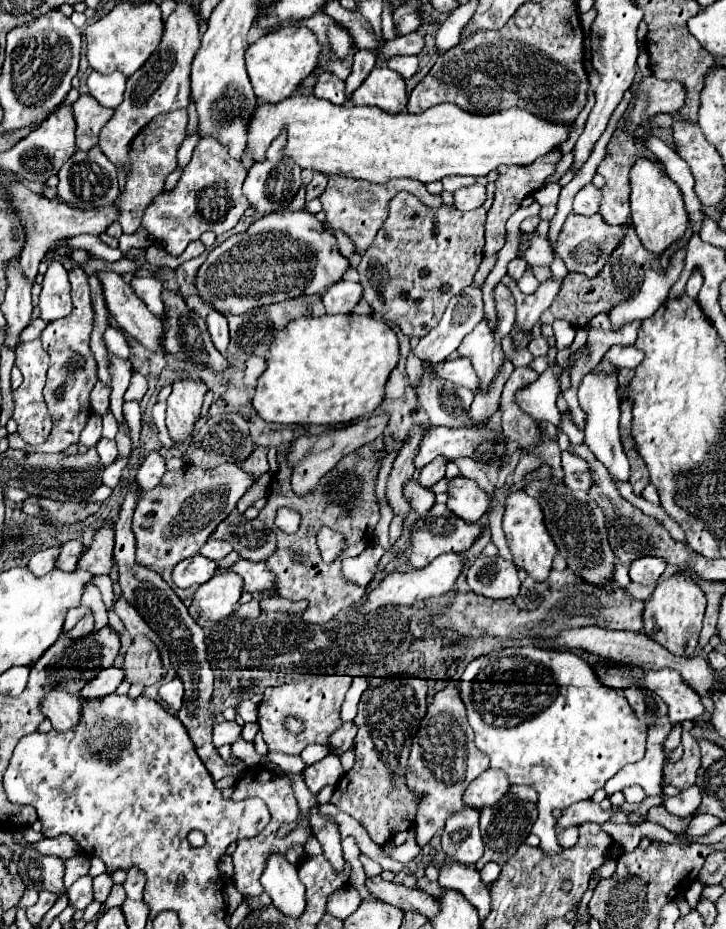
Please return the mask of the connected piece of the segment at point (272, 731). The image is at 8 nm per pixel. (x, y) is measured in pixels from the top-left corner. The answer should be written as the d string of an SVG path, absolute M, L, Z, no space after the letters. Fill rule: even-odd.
M338 674L334 676L296 676L288 684L278 688L266 688L264 698L258 706L258 724L264 736L264 742L274 752L284 752L287 755L300 755L308 744L328 744L328 736L342 726L340 706L352 682ZM288 714L298 716L306 730L302 734L292 734L284 728L284 718Z

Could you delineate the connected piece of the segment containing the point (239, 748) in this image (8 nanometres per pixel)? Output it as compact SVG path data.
M242 738L236 740L236 744L232 744L232 754L238 756L246 766L256 766L262 760L262 756L254 748L254 742L246 742Z

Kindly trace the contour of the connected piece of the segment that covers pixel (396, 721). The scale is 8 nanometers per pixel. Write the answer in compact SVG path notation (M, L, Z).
M388 676L388 678L374 678L368 688L364 690L358 714L354 724L358 726L356 734L356 764L354 768L344 774L338 788L332 794L332 804L338 804L340 810L356 818L364 828L410 828L416 818L416 796L404 784L404 770L408 764L408 754L412 746L412 738L418 732L418 724L426 714L426 680L418 676Z

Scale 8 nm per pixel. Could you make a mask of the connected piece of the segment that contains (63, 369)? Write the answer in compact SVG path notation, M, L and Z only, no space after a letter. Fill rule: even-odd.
M76 264L70 272L74 310L66 318L54 320L46 326L40 340L44 350L50 354L48 380L44 388L44 398L54 422L54 428L44 444L30 446L18 434L10 434L10 448L20 448L26 452L64 452L70 444L76 444L80 432L84 430L90 418L90 390L96 384L96 360L90 352L90 332L92 332L92 304L90 304L90 286L82 268Z

